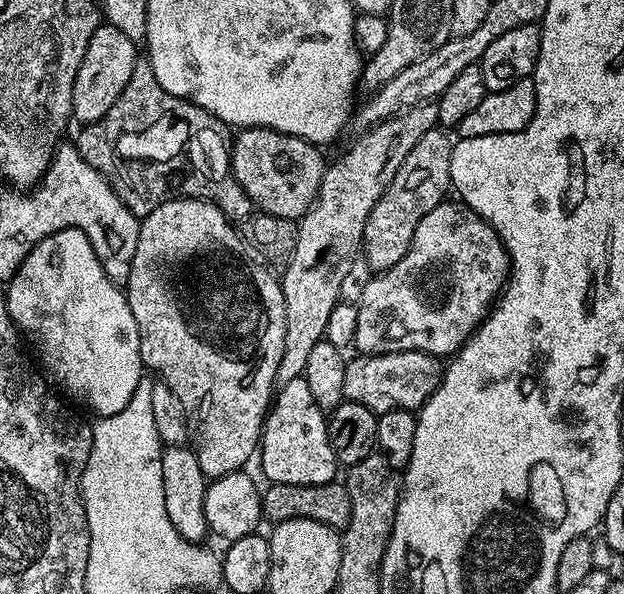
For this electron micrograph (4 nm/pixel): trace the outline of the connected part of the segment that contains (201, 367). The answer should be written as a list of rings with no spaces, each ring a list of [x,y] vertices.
[[[175,199],[159,205],[149,215],[141,219],[139,229],[139,245],[135,245],[135,257],[131,261],[131,273],[127,284],[127,294],[131,313],[135,313],[135,325],[139,325],[139,349],[141,361],[157,374],[156,378],[166,383],[171,393],[177,395],[183,413],[187,413],[189,426],[189,443],[196,453],[199,469],[203,469],[206,480],[219,479],[225,474],[242,470],[249,458],[254,458],[261,442],[261,433],[265,425],[265,417],[269,413],[271,400],[275,394],[279,357],[283,357],[283,337],[285,336],[285,302],[280,278],[272,275],[268,266],[260,262],[252,263],[245,256],[246,244],[239,234],[238,228],[221,212],[215,204],[201,199]]]

